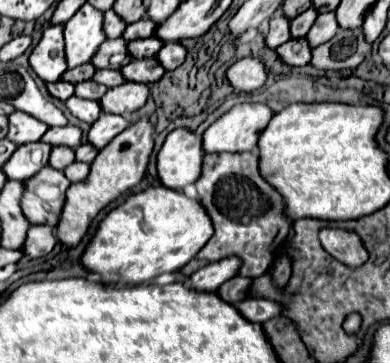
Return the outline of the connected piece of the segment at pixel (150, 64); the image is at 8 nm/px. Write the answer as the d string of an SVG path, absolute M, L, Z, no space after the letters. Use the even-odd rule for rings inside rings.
M157 58L131 60L127 66L121 68L121 72L125 74L127 80L133 80L133 82L145 82L145 84L153 84L153 82L161 80L161 76L165 74L165 70L163 70L163 66L159 64Z

